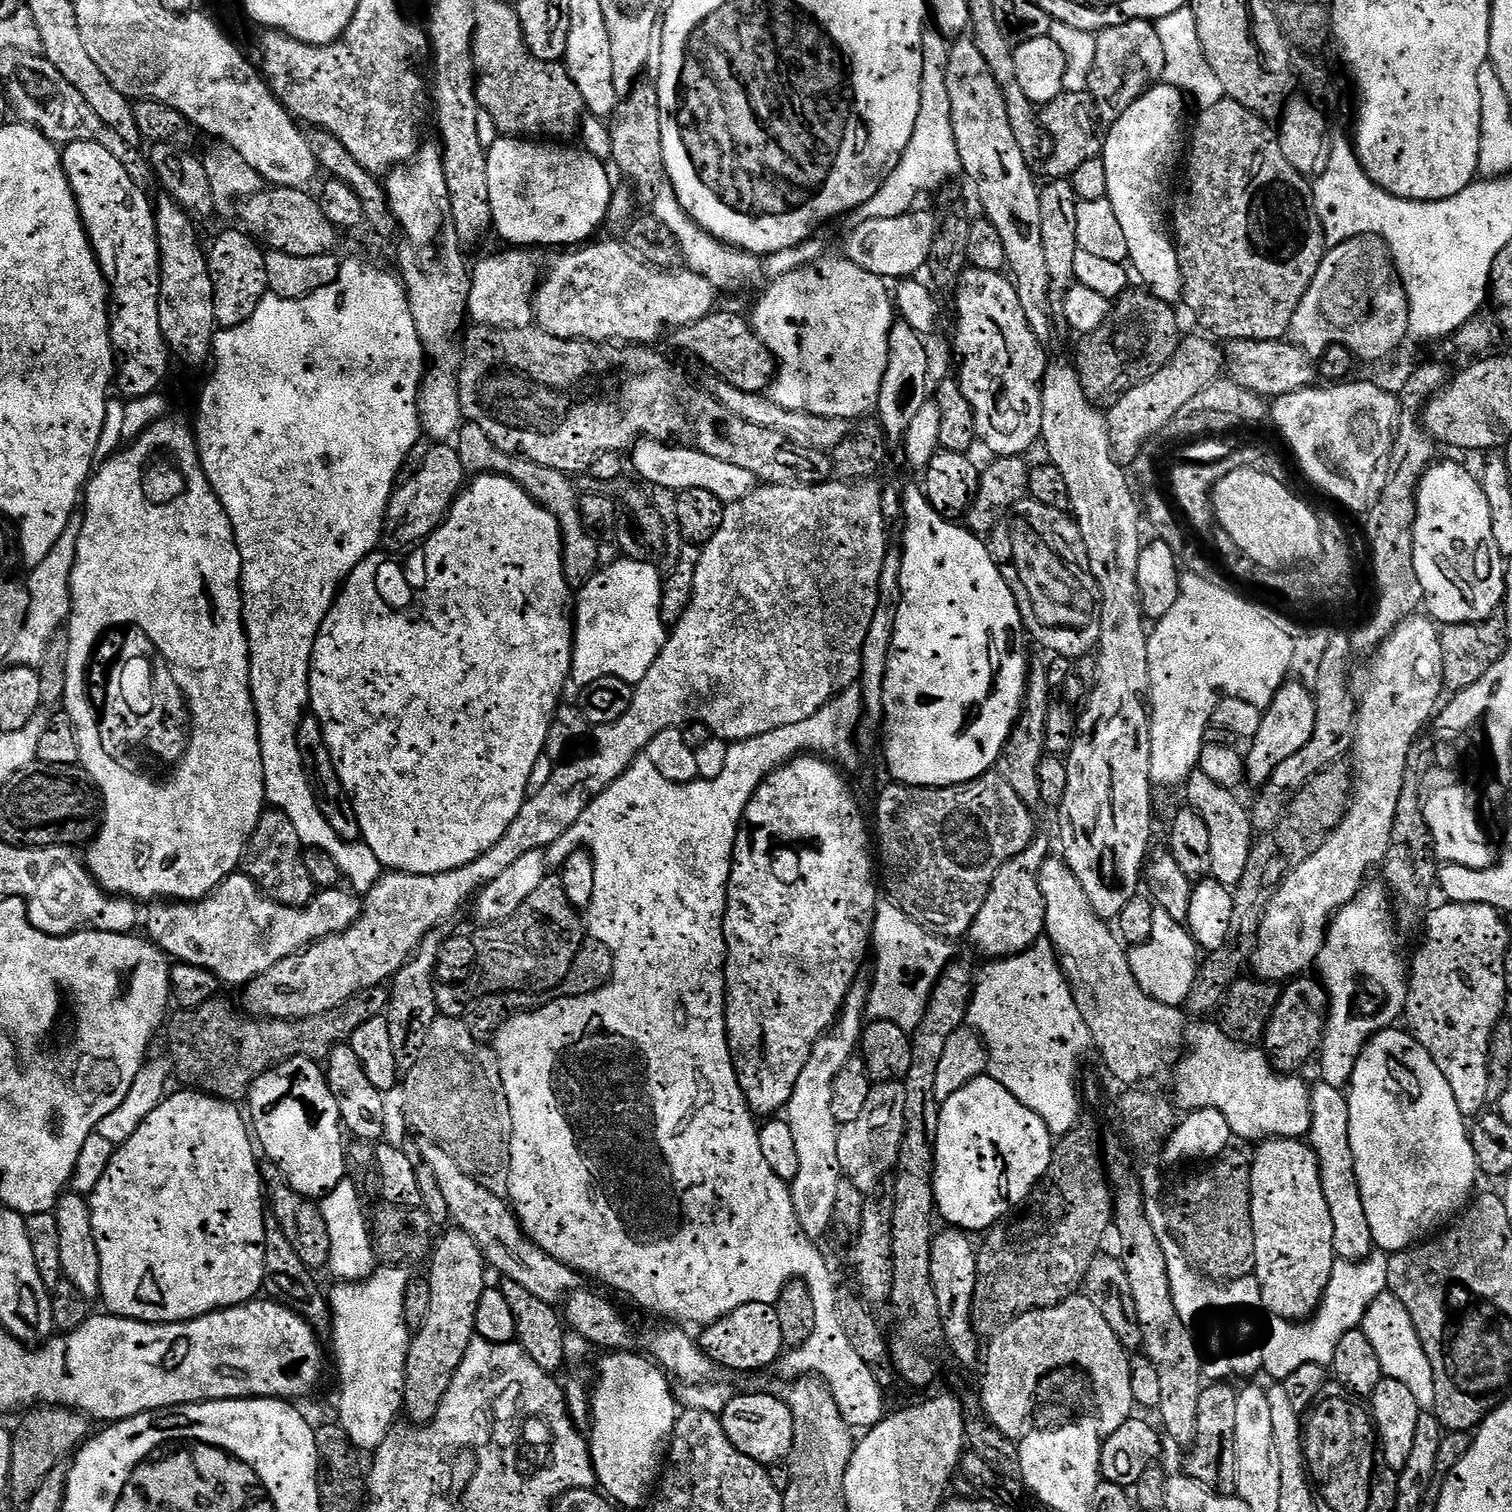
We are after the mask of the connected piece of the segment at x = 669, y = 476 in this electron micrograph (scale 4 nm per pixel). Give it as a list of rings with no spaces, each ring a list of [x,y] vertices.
[[[641,438],[631,449],[632,464],[636,472],[648,486],[669,487],[677,494],[686,490],[710,490],[714,498],[724,505],[733,504],[746,494],[750,494],[758,486],[757,478],[750,470],[742,470],[742,466],[730,466],[730,462],[722,462],[722,458],[710,458],[710,454],[702,454],[691,446],[669,446],[662,440]]]

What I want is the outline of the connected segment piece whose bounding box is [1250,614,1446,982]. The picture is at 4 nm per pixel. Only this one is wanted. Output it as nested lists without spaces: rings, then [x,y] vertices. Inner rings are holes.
[[[1417,614],[1409,616],[1408,619],[1402,621],[1399,626],[1390,633],[1384,643],[1375,649],[1372,660],[1372,669],[1368,672],[1368,681],[1364,684],[1364,693],[1359,693],[1358,703],[1356,706],[1356,730],[1352,737],[1352,751],[1350,753],[1350,761],[1356,767],[1356,776],[1352,780],[1352,790],[1350,793],[1350,803],[1348,812],[1342,818],[1342,822],[1333,830],[1326,838],[1326,842],[1318,850],[1314,850],[1314,854],[1310,854],[1310,858],[1306,858],[1306,862],[1302,862],[1296,869],[1292,871],[1287,878],[1278,886],[1278,890],[1274,894],[1274,898],[1270,898],[1270,902],[1266,906],[1266,914],[1262,918],[1262,926],[1256,935],[1256,948],[1252,951],[1250,959],[1250,968],[1253,968],[1255,975],[1261,980],[1269,982],[1287,982],[1293,978],[1299,978],[1309,971],[1308,967],[1315,965],[1320,958],[1320,951],[1324,945],[1324,939],[1328,936],[1328,926],[1332,923],[1333,916],[1340,909],[1344,908],[1360,893],[1366,881],[1369,879],[1368,871],[1372,867],[1383,865],[1384,855],[1388,852],[1388,847],[1392,841],[1392,831],[1394,830],[1394,814],[1398,814],[1398,798],[1402,798],[1402,786],[1406,778],[1406,766],[1408,759],[1412,753],[1412,747],[1415,746],[1417,740],[1421,739],[1424,723],[1428,719],[1433,719],[1434,713],[1437,711],[1438,705],[1441,703],[1440,695],[1445,695],[1444,675],[1442,674],[1442,642],[1440,641],[1440,628],[1427,615]]]

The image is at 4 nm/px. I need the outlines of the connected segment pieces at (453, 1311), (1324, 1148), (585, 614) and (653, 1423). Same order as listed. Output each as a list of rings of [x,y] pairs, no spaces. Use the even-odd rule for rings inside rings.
[[[455,1226],[449,1227],[444,1237],[435,1241],[427,1261],[426,1279],[430,1286],[430,1311],[426,1314],[426,1322],[411,1337],[406,1358],[406,1374],[404,1375],[404,1407],[403,1415],[413,1416],[416,1422],[427,1422],[434,1414],[438,1414],[438,1406],[442,1406],[442,1398],[446,1398],[446,1390],[450,1390],[450,1382],[462,1366],[462,1358],[466,1358],[466,1350],[476,1336],[476,1315],[482,1302],[482,1294],[486,1287],[489,1269],[478,1242],[470,1238],[470,1234]]]
[[[1323,1082],[1311,1085],[1312,1130],[1310,1143],[1320,1160],[1322,1190],[1326,1194],[1326,1206],[1330,1206],[1330,1218],[1334,1218],[1334,1250],[1342,1260],[1366,1260],[1374,1251],[1370,1221],[1362,1206],[1362,1194],[1354,1170],[1354,1154],[1350,1150],[1350,1110],[1348,1097],[1341,1089]]]
[[[618,558],[613,564],[605,564],[600,571],[594,574],[594,578],[590,578],[590,582],[586,582],[586,586],[579,589],[574,596],[574,647],[572,650],[572,671],[570,673],[571,683],[576,686],[583,686],[590,682],[598,682],[598,678],[606,678],[613,676],[614,678],[622,678],[622,682],[630,685],[637,685],[642,682],[642,678],[646,678],[646,670],[650,670],[650,666],[654,666],[654,662],[658,658],[658,654],[664,648],[666,639],[666,626],[660,617],[660,589],[662,587],[662,572],[659,572],[656,564],[647,564],[646,562],[638,562],[637,560],[629,560],[627,558]]]
[[[612,1350],[601,1356],[604,1357],[600,1360],[600,1369],[596,1372],[596,1380],[594,1376],[594,1387],[590,1392],[592,1468],[596,1471],[599,1487],[621,1509],[640,1508],[644,1503],[645,1507],[653,1499],[658,1487],[658,1481],[666,1463],[672,1431],[676,1425],[678,1403],[674,1388],[673,1385],[668,1385],[669,1377],[664,1369],[647,1355],[639,1356],[636,1350]]]

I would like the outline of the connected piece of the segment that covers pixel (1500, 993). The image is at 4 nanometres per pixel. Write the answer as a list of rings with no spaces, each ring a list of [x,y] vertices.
[[[1444,902],[1441,905],[1441,908],[1429,914],[1424,945],[1417,950],[1416,961],[1411,961],[1404,1016],[1408,1020],[1407,1031],[1424,1047],[1426,1054],[1434,1058],[1438,1070],[1446,1074],[1446,1082],[1450,1082],[1450,1090],[1454,1090],[1454,1102],[1458,1102],[1458,1110],[1465,1118],[1475,1118],[1490,1104],[1488,1047],[1492,1041],[1492,1031],[1505,1015],[1504,995],[1508,992],[1508,980],[1504,977],[1504,955],[1510,940],[1500,909],[1485,904]]]

